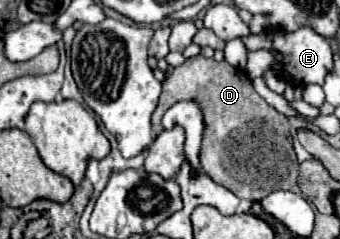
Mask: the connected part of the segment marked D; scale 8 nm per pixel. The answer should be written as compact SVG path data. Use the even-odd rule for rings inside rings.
M202 55L186 59L182 65L174 67L172 73L166 75L162 83L162 95L158 99L156 111L152 113L152 131L154 135L162 133L162 115L168 107L182 99L196 99L204 111L204 141L200 153L200 165L208 177L212 177L218 185L230 189L238 199L256 201L256 189L248 189L248 185L236 185L228 173L224 173L224 165L220 165L220 145L224 145L224 137L236 129L236 125L248 125L248 121L288 121L282 113L270 107L252 87L252 81L246 77L242 69L232 67L228 61L206 59Z

